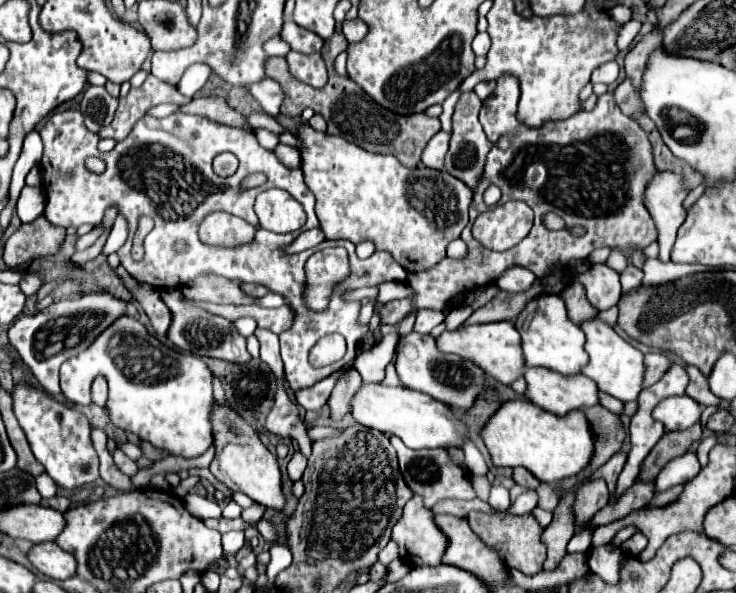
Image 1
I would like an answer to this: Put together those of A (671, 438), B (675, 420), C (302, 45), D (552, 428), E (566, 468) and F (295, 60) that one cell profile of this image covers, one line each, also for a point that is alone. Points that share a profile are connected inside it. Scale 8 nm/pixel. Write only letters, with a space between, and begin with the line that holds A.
A
B
C
D E
F

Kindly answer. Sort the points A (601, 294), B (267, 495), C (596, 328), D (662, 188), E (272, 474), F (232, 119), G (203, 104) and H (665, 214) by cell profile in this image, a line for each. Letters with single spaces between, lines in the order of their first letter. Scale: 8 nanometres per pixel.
A
B E
C
D H
F G

